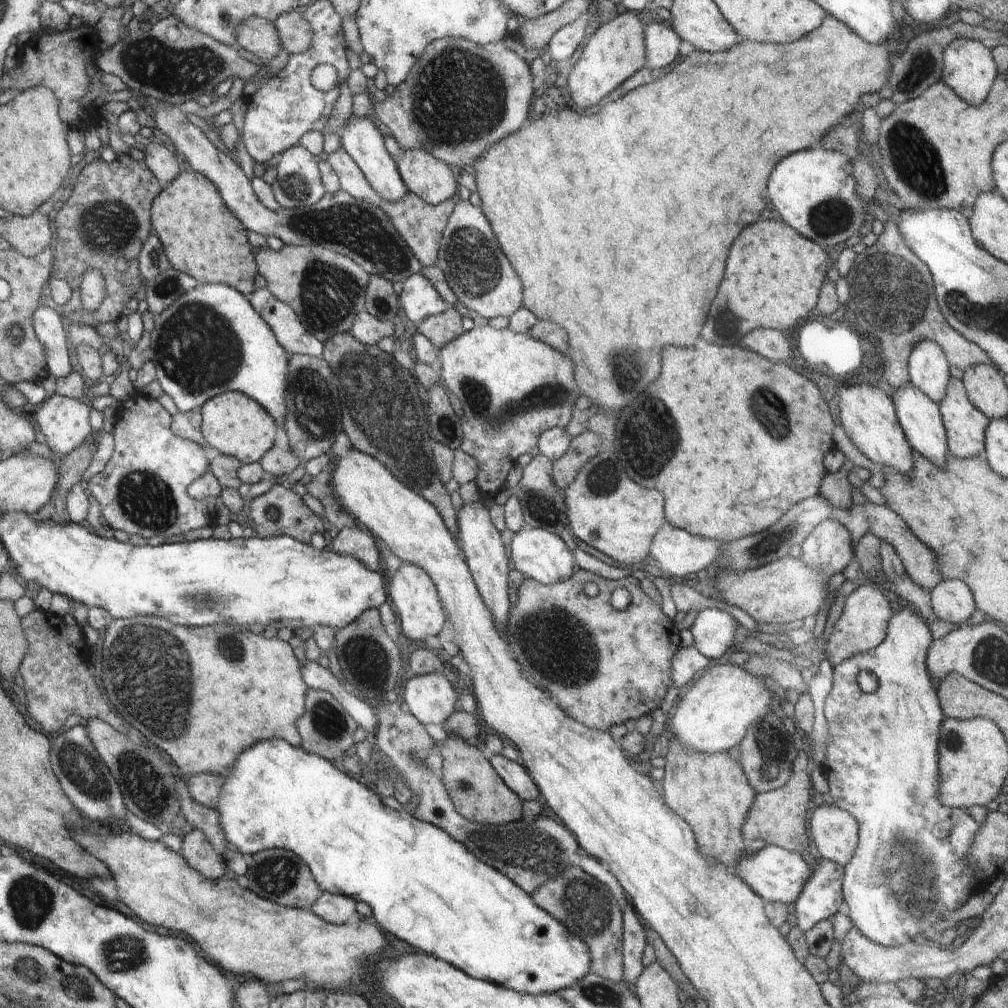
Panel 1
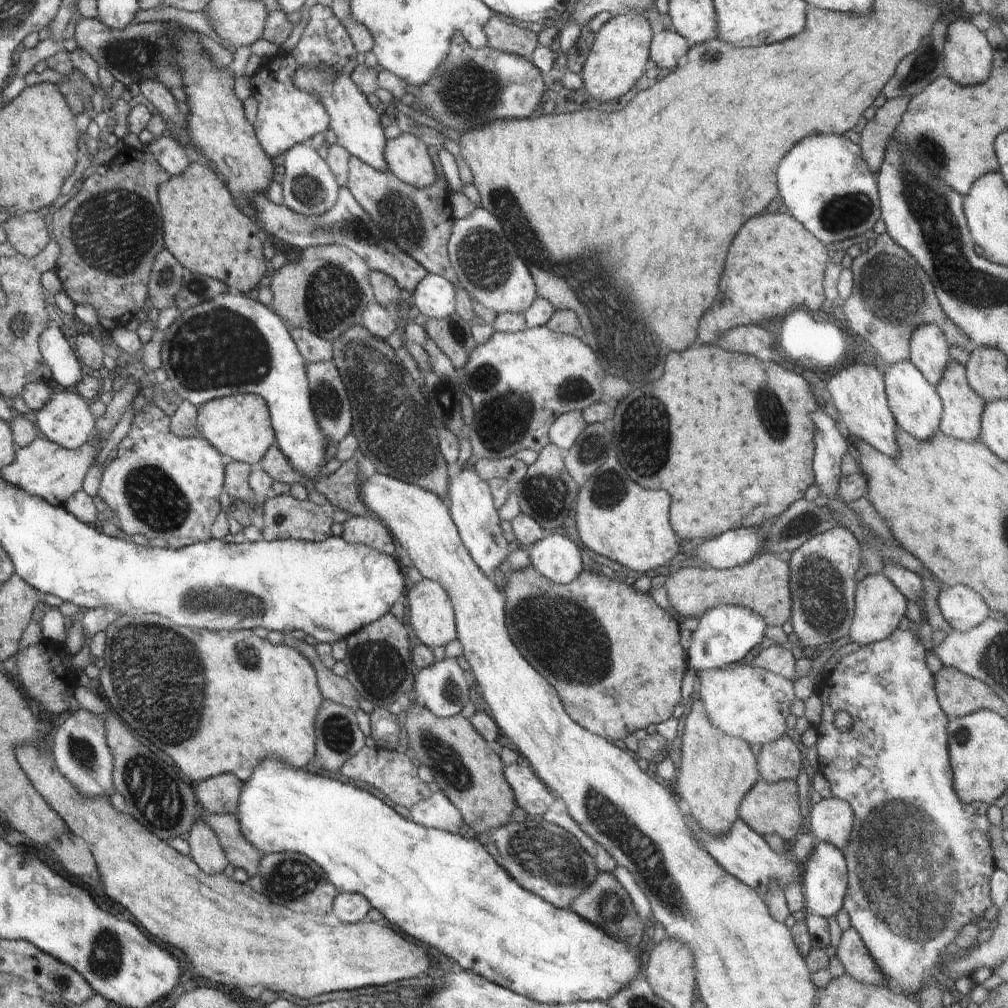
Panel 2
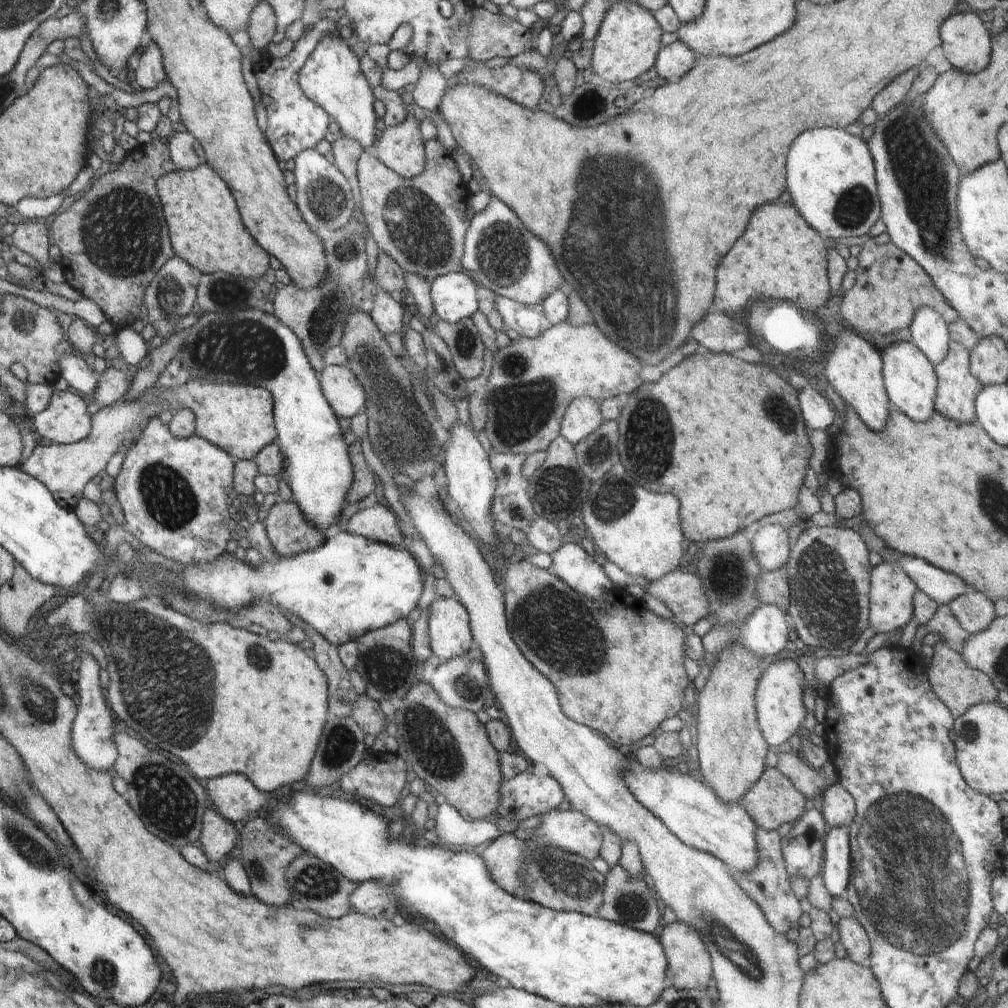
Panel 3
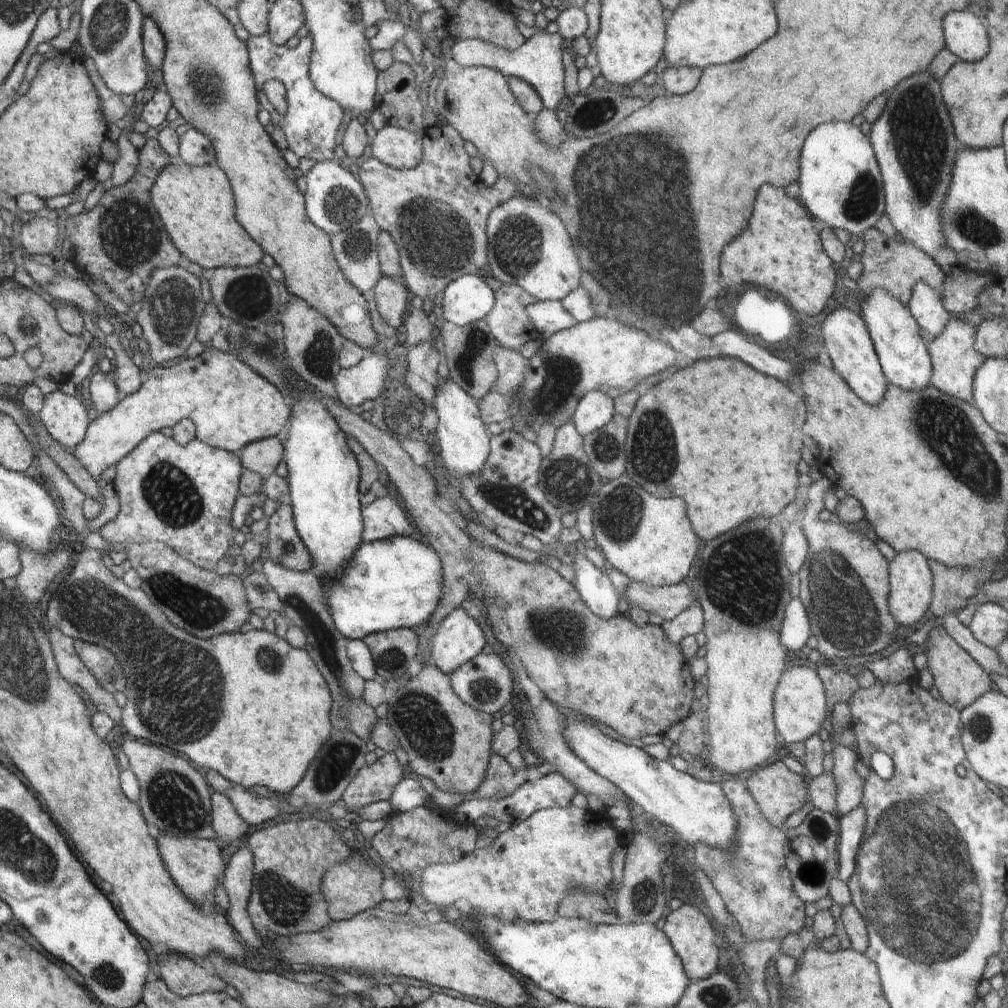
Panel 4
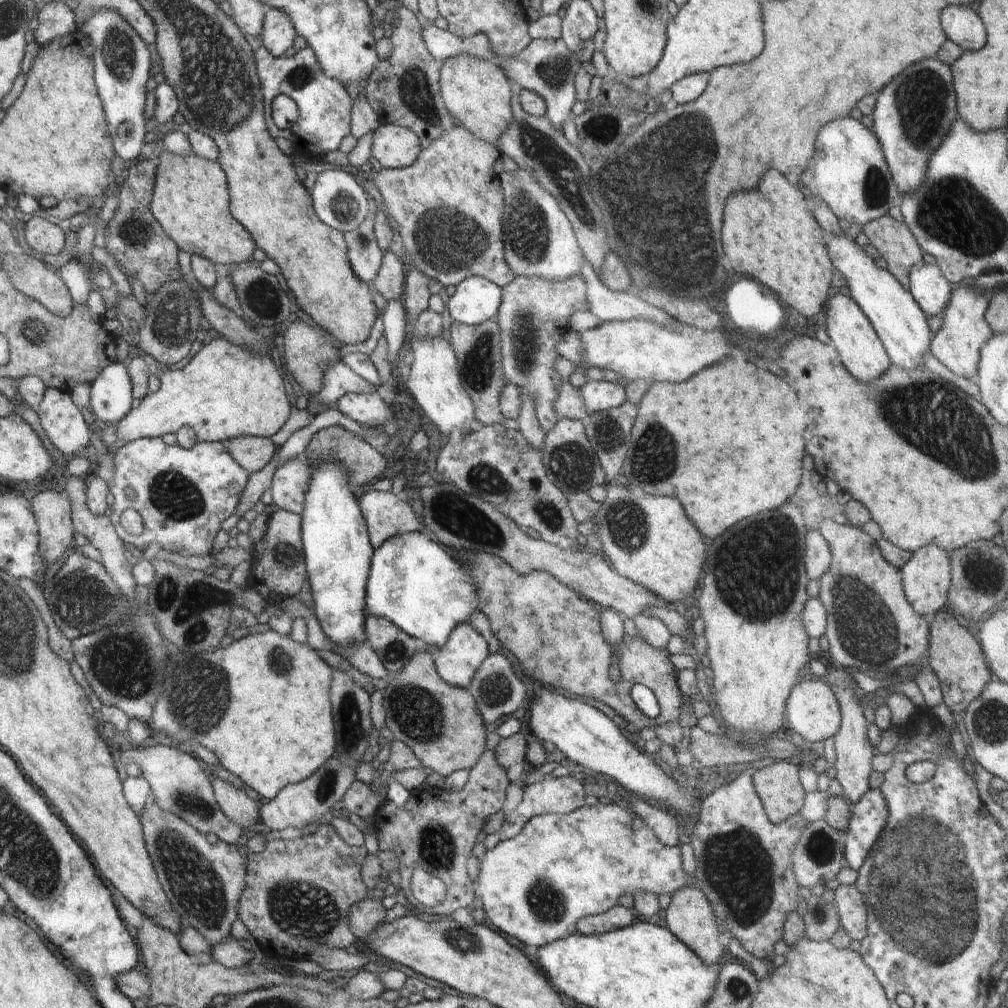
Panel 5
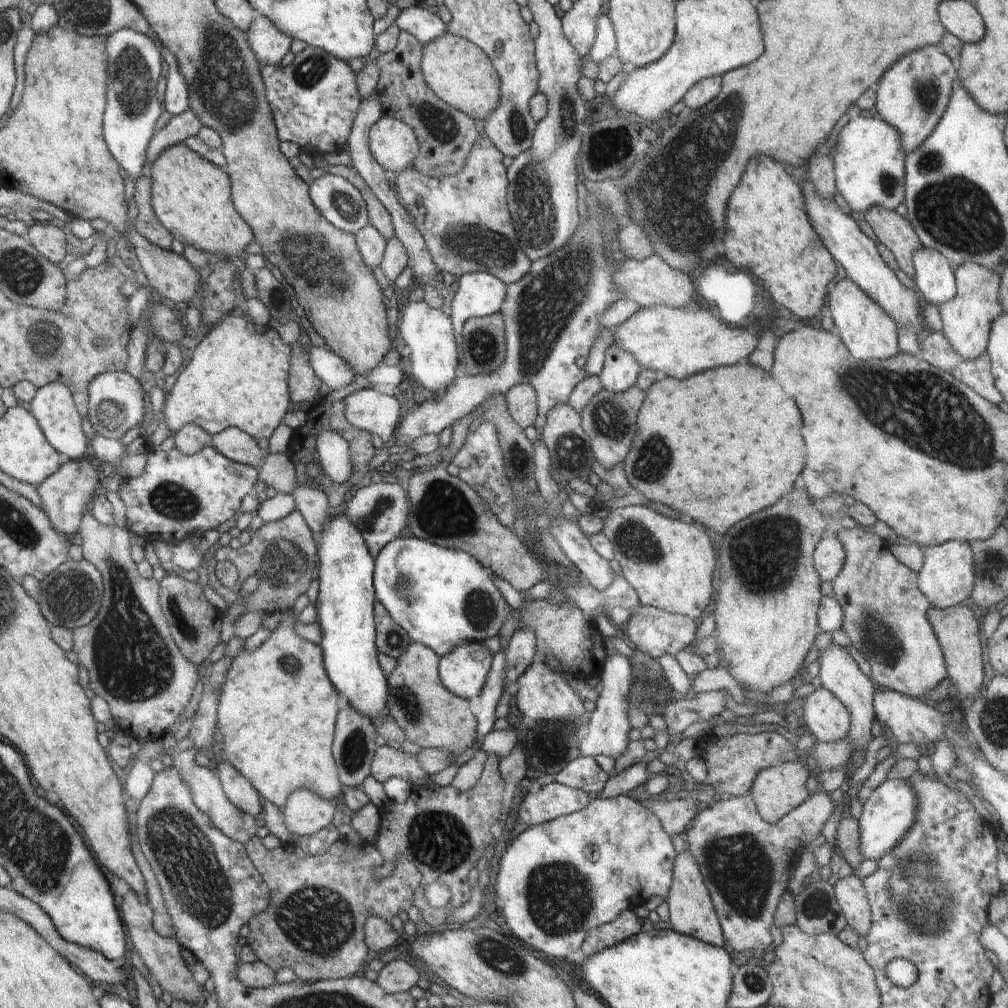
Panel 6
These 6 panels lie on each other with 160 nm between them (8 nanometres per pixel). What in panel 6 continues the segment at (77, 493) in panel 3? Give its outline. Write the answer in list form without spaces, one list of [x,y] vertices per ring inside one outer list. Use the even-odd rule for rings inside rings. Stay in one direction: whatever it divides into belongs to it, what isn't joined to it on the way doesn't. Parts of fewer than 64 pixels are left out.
[[[241,312],[228,314],[194,348],[190,362],[170,390],[170,396],[164,402],[165,407],[159,417],[174,432],[188,423],[194,423],[212,436],[228,427],[236,427],[255,440],[269,439],[280,426],[290,406],[288,370],[291,370],[292,356],[292,346],[284,344],[272,327],[259,326]]]

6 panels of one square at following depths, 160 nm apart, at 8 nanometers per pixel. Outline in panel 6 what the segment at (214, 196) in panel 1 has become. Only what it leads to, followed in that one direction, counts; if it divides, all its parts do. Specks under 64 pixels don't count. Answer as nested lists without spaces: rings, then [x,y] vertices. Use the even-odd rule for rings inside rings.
[[[177,143],[168,147],[152,163],[150,168],[151,179],[151,205],[159,221],[182,244],[194,246],[202,252],[208,253],[212,259],[220,256],[234,260],[234,256],[240,256],[240,252],[254,240],[254,234],[248,226],[245,218],[235,209],[231,198],[231,179],[224,174],[224,170],[211,163],[207,158],[193,151],[184,143]]]

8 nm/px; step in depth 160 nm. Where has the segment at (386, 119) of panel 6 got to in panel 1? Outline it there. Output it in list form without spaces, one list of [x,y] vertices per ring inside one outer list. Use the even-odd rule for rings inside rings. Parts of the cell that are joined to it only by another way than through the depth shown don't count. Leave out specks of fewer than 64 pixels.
[[[420,149],[408,150],[397,163],[407,190],[421,199],[438,204],[454,196],[456,178],[434,155]]]

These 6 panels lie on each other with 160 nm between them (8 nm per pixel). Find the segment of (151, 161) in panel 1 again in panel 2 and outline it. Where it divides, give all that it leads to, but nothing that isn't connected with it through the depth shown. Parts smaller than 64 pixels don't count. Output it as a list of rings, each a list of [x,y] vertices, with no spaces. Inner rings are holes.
[[[128,132],[120,145],[126,148],[132,147],[139,151],[150,151],[170,176],[182,174],[191,164],[188,161],[184,144],[178,142],[174,137],[160,136],[149,144],[144,144],[139,140],[137,134]]]

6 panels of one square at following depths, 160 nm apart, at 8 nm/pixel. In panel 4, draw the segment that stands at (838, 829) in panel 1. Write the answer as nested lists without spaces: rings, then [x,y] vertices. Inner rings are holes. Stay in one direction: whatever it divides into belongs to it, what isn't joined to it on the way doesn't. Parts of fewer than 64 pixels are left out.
[[[833,744],[833,777],[837,786],[837,815],[844,816],[861,804],[864,779],[857,773],[858,752],[842,744]]]

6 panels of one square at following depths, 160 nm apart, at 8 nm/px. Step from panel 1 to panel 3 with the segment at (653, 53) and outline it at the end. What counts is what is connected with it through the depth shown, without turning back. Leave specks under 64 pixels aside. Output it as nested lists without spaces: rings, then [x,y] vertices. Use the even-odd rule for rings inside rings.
[[[680,39],[658,51],[655,67],[662,80],[682,78],[692,70],[695,54]]]

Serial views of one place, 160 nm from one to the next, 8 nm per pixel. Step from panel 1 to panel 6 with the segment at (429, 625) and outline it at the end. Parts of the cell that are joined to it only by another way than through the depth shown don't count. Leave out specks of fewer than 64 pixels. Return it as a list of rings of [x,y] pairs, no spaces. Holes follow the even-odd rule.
[[[484,641],[464,643],[441,658],[439,675],[448,690],[470,701],[482,692],[490,662],[492,654]]]

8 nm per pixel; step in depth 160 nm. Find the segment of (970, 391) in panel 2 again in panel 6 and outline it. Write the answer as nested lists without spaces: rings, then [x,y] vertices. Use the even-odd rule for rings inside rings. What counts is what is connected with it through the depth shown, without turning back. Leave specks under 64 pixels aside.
[[[967,262],[954,269],[957,293],[939,306],[943,322],[941,330],[961,355],[973,359],[987,350],[991,324],[1003,313],[999,299],[1001,275],[977,262]]]

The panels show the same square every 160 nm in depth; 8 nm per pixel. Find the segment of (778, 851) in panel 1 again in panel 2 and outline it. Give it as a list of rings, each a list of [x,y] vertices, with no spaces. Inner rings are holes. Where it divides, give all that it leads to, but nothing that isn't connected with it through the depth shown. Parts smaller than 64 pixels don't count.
[[[690,812],[684,814],[686,822],[692,826],[693,836],[697,843],[704,849],[721,867],[728,873],[741,880],[745,885],[748,885],[752,890],[755,890],[760,896],[766,892],[769,880],[778,878],[782,880],[785,888],[790,882],[796,881],[798,874],[801,872],[801,867],[797,866],[790,857],[790,852],[777,853],[763,837],[752,828],[744,824],[743,820],[738,818],[732,824],[731,829],[728,829],[724,834],[715,835],[710,831],[704,830],[702,827],[690,818]]]

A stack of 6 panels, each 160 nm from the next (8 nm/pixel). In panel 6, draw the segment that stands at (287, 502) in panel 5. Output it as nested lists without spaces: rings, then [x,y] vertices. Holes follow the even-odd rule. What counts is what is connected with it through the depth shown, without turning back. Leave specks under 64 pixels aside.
[[[314,484],[298,485],[291,493],[296,501],[296,510],[303,514],[307,525],[320,536],[325,531],[335,509],[332,509],[324,492]]]

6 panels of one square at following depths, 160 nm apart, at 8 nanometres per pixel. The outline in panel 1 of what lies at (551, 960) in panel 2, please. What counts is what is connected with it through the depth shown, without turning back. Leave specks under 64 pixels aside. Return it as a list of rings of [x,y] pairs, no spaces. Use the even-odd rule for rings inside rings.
[[[277,738],[251,746],[239,757],[232,772],[226,776],[216,810],[221,814],[220,822],[227,836],[226,839],[240,853],[253,855],[266,849],[282,848],[295,852],[307,863],[322,892],[346,895],[353,897],[355,901],[366,902],[374,910],[371,918],[376,920],[386,933],[392,934],[396,938],[402,938],[404,942],[408,942],[414,948],[420,948],[427,955],[432,954],[436,958],[452,963],[467,975],[511,988],[519,993],[551,995],[574,986],[588,973],[592,973],[591,952],[586,942],[578,935],[572,934],[567,926],[558,922],[548,911],[540,908],[524,889],[512,882],[511,878],[496,870],[496,867],[489,865],[488,862],[484,862],[482,858],[478,858],[470,849],[467,849],[464,843],[457,841],[440,827],[410,816],[410,812],[404,812],[404,808],[400,809],[400,812],[396,812],[395,809],[384,806],[373,791],[341,772],[340,768],[333,766],[331,761],[312,754],[311,751],[304,750],[301,746],[295,747],[285,740]]]

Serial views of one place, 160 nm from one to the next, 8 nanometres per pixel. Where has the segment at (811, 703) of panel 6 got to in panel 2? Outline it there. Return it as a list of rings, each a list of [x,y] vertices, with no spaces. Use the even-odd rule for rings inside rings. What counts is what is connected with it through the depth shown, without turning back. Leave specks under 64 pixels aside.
[[[749,665],[737,668],[702,669],[698,673],[700,695],[713,725],[727,735],[742,737],[749,744],[765,745],[789,733],[786,717],[797,699],[793,682],[782,675]]]

